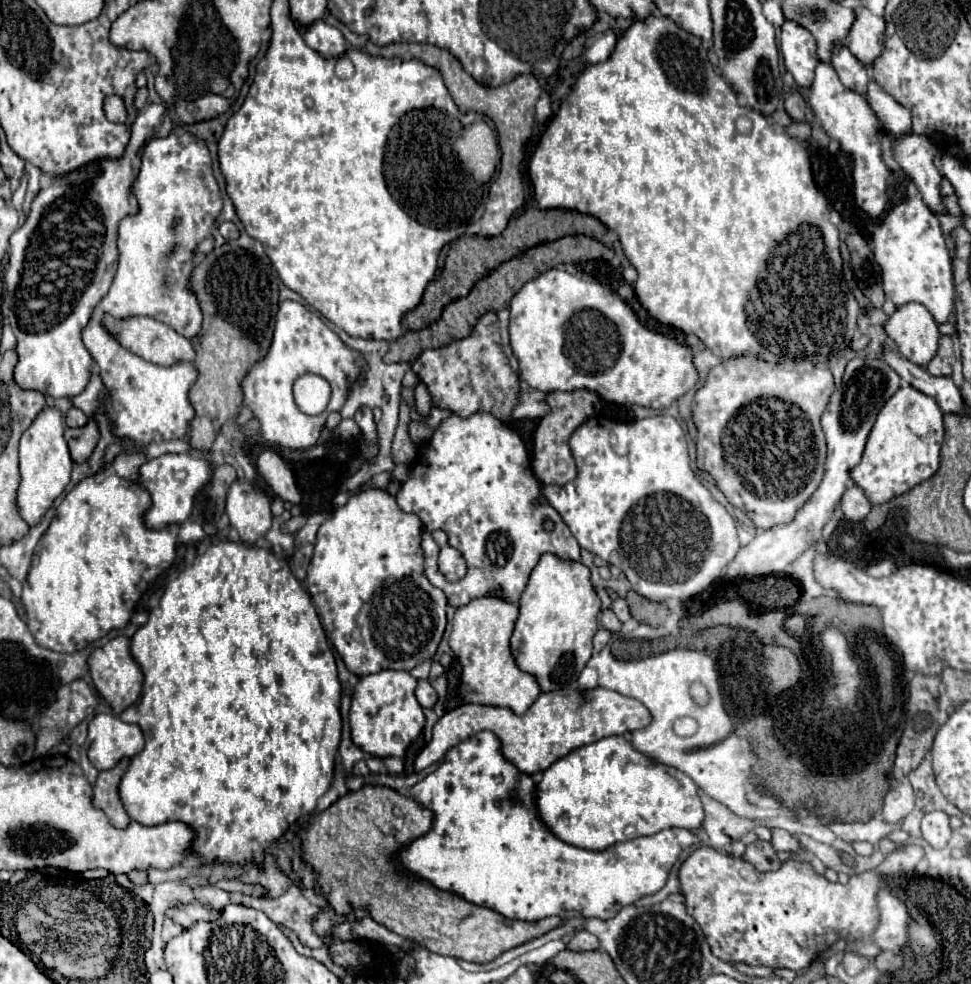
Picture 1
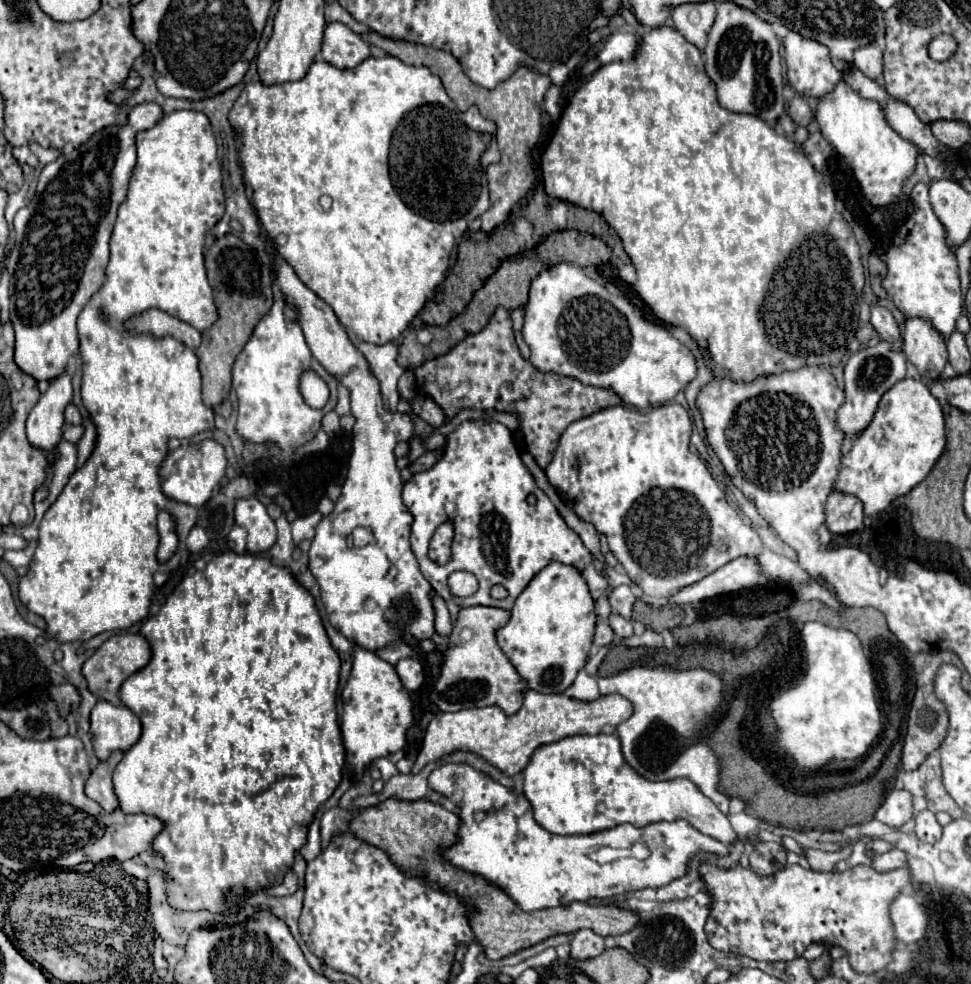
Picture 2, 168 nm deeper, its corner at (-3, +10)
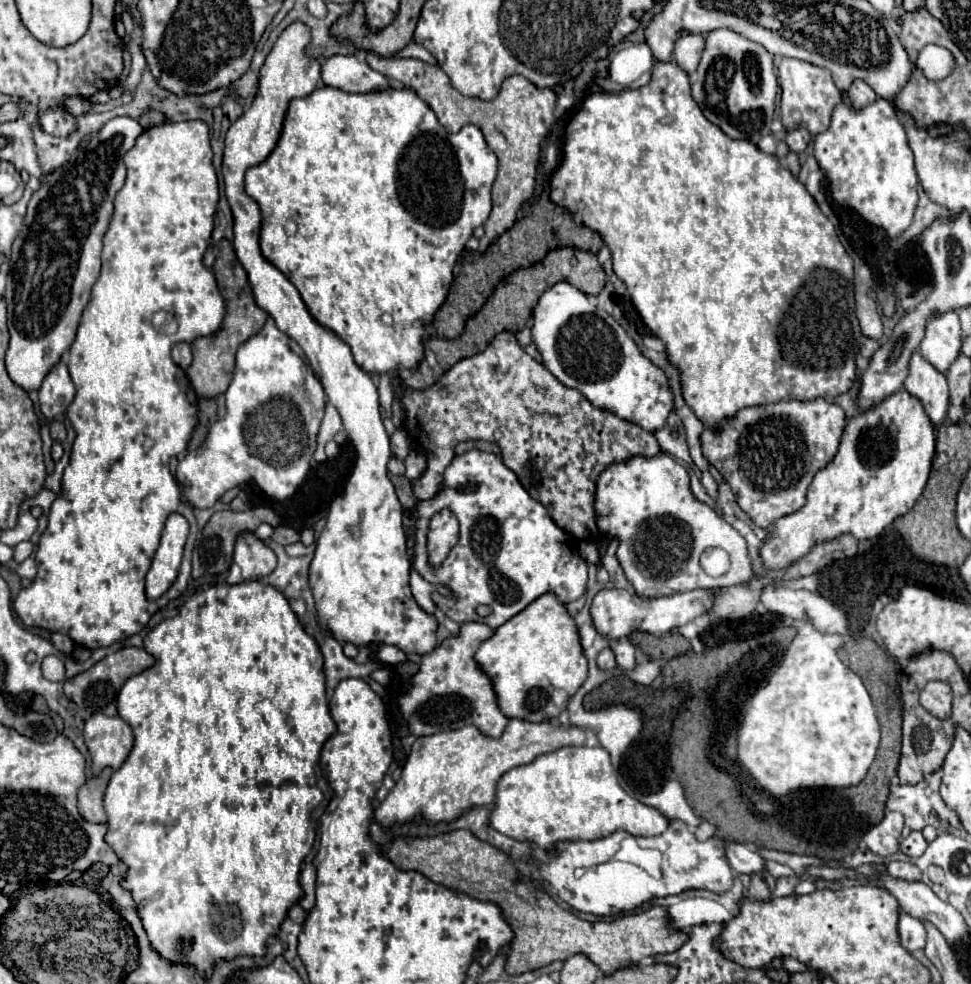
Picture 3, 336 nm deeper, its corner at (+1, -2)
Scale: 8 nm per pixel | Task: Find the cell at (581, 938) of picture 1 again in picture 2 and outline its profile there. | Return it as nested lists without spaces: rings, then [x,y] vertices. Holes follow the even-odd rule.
[[[578,930],[570,944],[570,958],[574,960],[590,960],[604,952],[604,938],[594,934],[592,930]]]

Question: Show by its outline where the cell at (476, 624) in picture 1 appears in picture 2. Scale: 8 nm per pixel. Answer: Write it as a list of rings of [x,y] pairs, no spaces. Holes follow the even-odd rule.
[[[472,606],[472,608],[462,608],[458,612],[458,620],[452,628],[452,634],[448,638],[448,648],[444,652],[440,678],[434,682],[428,694],[430,702],[436,704],[440,712],[498,706],[504,710],[506,716],[512,716],[520,710],[528,688],[496,642],[496,630],[502,628],[508,620],[510,612],[502,608]],[[464,628],[472,630],[472,638],[468,642],[460,638],[460,632]]]

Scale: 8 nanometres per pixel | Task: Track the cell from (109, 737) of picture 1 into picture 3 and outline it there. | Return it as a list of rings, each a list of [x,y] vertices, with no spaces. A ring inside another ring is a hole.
[[[94,714],[86,722],[84,742],[92,758],[92,772],[100,774],[106,766],[114,770],[122,766],[132,750],[134,734],[120,716]]]

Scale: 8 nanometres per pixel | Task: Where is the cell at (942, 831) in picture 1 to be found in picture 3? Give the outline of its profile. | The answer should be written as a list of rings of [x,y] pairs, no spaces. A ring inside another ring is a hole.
[[[912,832],[908,838],[902,840],[900,848],[906,856],[922,856],[924,854],[924,848],[928,846],[928,842],[924,840],[922,832]]]

